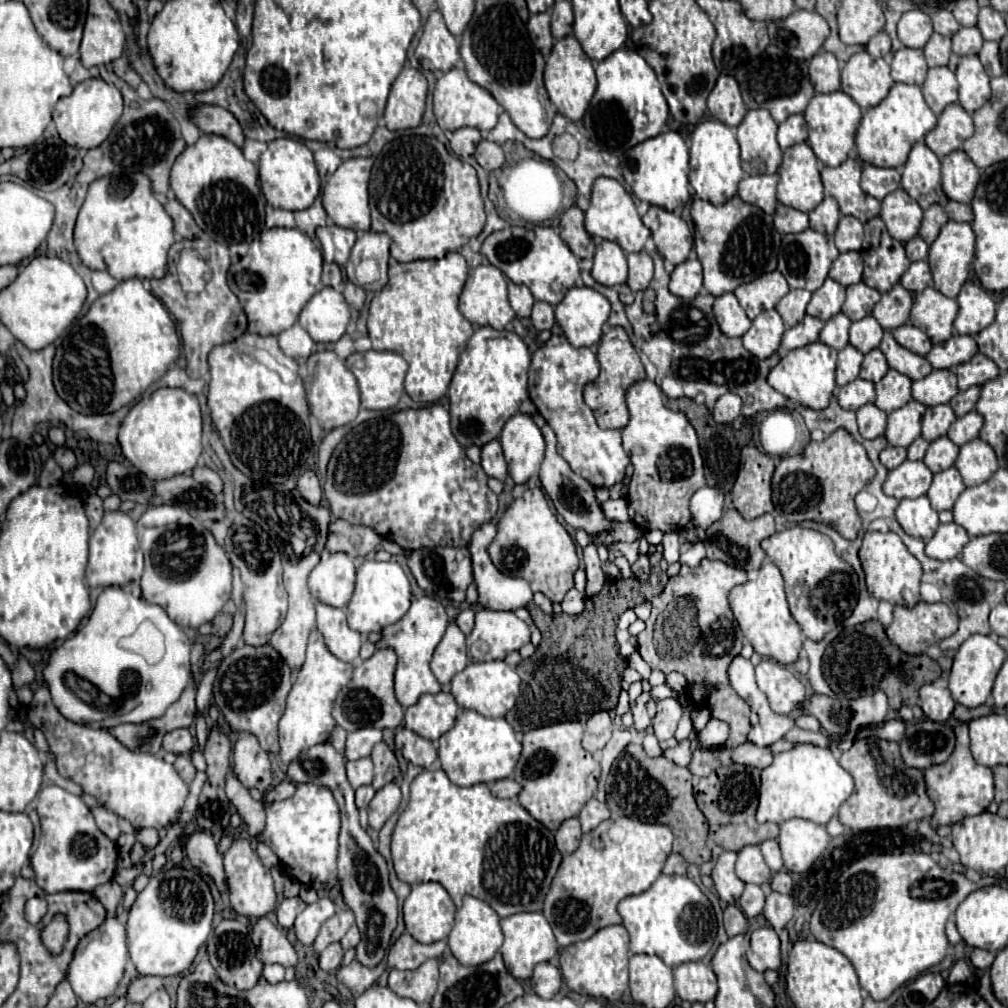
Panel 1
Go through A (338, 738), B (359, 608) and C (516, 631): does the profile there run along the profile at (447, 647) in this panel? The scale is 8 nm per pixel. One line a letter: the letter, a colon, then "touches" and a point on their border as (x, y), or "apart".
A: apart
B: apart
C: touches (466, 648)

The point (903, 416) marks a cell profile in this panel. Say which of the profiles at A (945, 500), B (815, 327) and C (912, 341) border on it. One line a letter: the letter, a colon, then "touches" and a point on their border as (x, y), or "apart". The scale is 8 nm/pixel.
A: apart
B: apart
C: apart

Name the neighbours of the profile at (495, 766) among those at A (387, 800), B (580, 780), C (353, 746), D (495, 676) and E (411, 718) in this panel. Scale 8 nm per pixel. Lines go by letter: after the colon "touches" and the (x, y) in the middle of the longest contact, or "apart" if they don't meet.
A: apart
B: touches (517, 761)
C: apart
D: touches (482, 714)
E: touches (451, 727)

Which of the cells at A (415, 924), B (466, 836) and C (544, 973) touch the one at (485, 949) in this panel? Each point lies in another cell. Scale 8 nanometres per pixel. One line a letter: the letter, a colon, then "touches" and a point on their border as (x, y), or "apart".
A: touches (453, 924)
B: touches (479, 899)
C: apart

